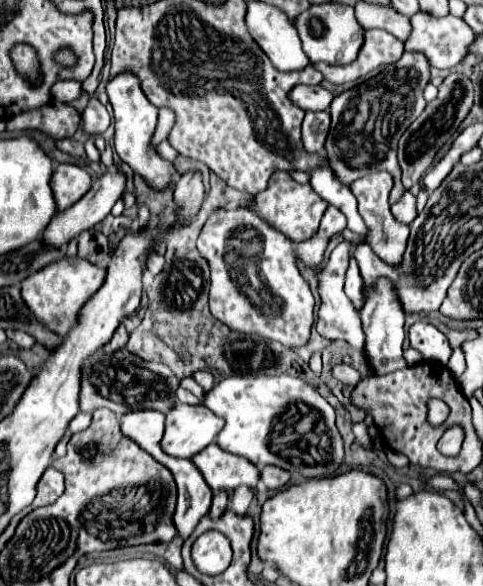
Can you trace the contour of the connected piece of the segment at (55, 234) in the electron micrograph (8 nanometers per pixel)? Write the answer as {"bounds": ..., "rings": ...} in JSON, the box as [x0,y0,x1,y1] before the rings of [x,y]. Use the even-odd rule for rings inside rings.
{"bounds":[44,165,126,249],"rings":[[[116,165],[108,167],[106,173],[100,175],[100,177],[92,183],[90,191],[88,191],[74,207],[70,207],[70,209],[66,209],[66,211],[60,211],[60,213],[56,213],[56,215],[52,217],[52,221],[48,223],[48,227],[46,227],[46,231],[44,231],[44,241],[46,241],[46,245],[54,245],[54,247],[62,249],[62,247],[66,247],[66,243],[68,243],[70,239],[74,239],[74,237],[78,237],[82,231],[86,231],[86,229],[98,225],[98,223],[110,213],[110,209],[112,209],[114,203],[122,197],[124,191],[126,191],[126,173],[124,173],[120,167],[116,167]]]}

